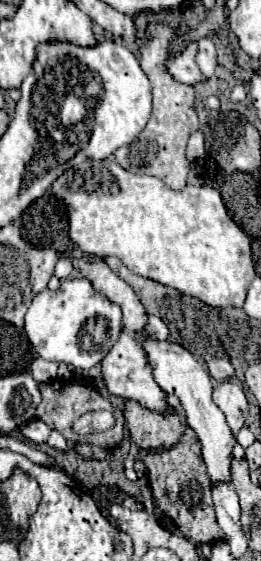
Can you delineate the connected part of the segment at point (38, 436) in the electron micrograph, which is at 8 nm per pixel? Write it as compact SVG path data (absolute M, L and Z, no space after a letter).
M32 418L32 420L28 420L28 422L22 426L22 434L24 434L28 440L32 440L32 442L42 444L42 442L48 440L50 428L48 428L48 424L44 424L42 420Z

